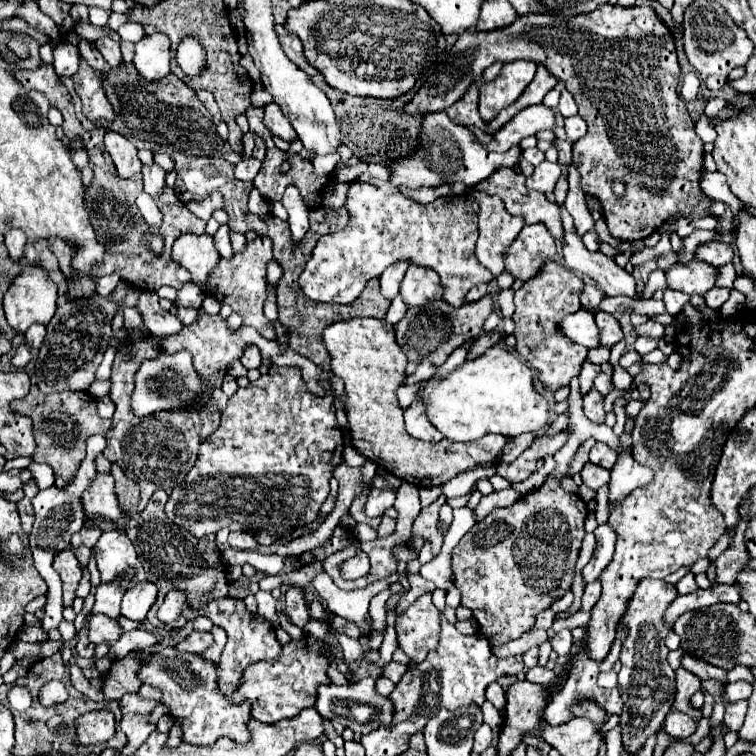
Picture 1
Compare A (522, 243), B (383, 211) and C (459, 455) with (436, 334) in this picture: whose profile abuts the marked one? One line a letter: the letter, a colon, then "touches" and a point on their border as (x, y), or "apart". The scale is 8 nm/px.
A: apart
B: touches (451, 304)
C: touches (402, 350)

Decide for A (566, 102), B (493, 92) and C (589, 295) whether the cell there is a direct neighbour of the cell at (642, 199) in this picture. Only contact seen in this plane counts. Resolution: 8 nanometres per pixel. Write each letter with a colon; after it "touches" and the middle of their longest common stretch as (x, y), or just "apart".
A: touches (572, 96)
B: touches (532, 62)
C: apart

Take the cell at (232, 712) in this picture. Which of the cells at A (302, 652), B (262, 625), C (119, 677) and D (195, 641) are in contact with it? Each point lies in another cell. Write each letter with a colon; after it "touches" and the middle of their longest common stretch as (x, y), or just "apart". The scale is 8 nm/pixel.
A: touches (243, 700)
B: touches (217, 682)
C: touches (136, 673)
D: touches (187, 651)

